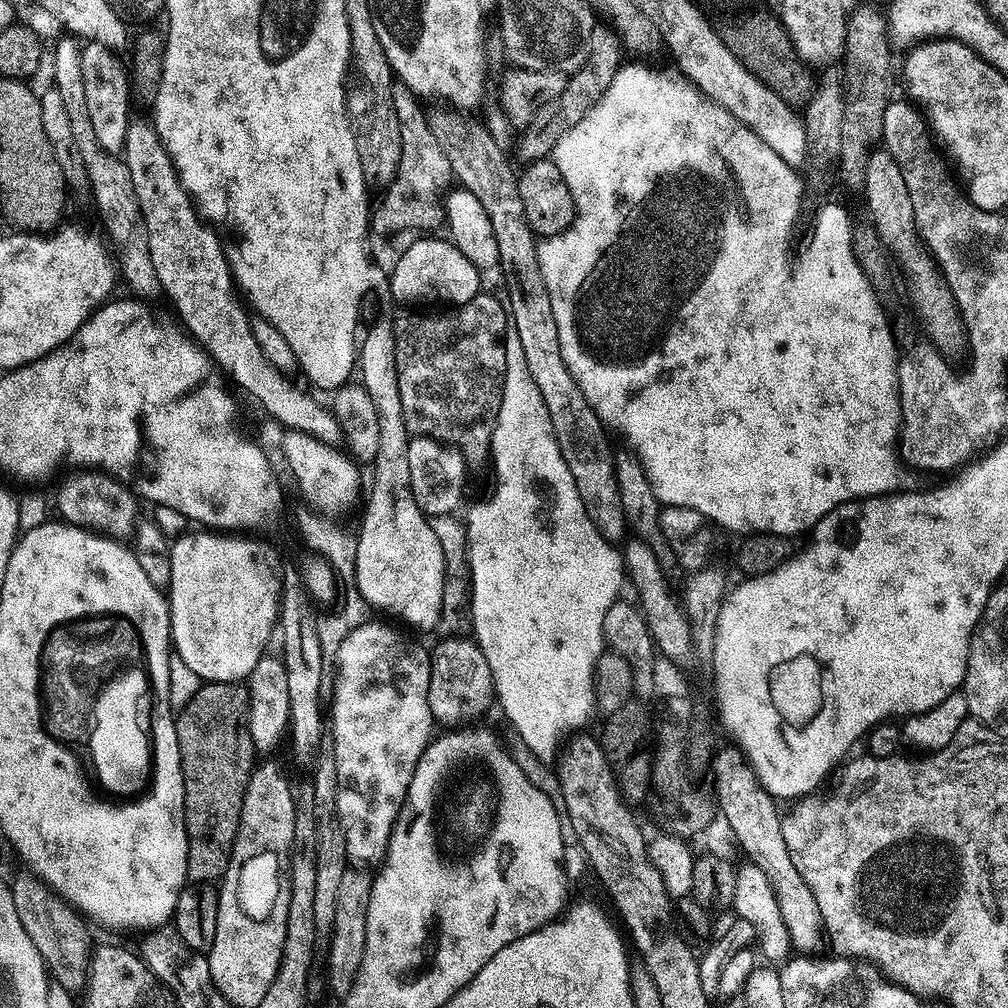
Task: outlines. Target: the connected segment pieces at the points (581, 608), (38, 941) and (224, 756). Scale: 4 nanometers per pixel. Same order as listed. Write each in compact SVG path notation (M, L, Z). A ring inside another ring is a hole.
M512 356L512 360L506 360L506 374L504 375L504 393L498 410L496 426L492 430L492 443L490 447L490 465L496 471L496 489L485 500L472 504L468 508L468 520L463 521L464 537L467 540L467 579L470 585L470 599L466 605L467 611L472 611L472 632L476 644L482 650L486 658L486 666L490 666L492 675L492 690L498 701L498 708L504 711L506 719L512 723L514 731L520 735L520 740L525 749L533 755L550 757L555 751L556 744L560 739L569 739L579 728L584 728L591 718L596 707L596 663L601 654L606 651L604 642L604 623L606 622L606 610L621 595L620 587L625 587L626 573L622 567L622 556L617 545L613 541L604 539L597 524L592 521L592 515L582 502L578 494L578 486L558 450L558 442L552 433L550 418L546 414L546 406L542 402L542 396L538 394L538 388L528 373L526 358L520 360L520 356Z
M27 875L11 881L14 910L18 910L18 918L26 934L30 934L30 942L38 946L38 954L42 954L55 983L69 990L76 990L76 987L79 989L85 983L86 969L90 963L88 928L84 925L85 917L68 901L61 898L55 890L49 888L39 876Z
M201 683L198 694L175 713L184 779L184 825L188 835L188 879L197 884L223 877L234 850L242 802L258 760L250 738L250 698L243 683Z

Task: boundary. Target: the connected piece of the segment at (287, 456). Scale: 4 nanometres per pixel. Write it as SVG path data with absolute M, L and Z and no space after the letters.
M291 430L285 431L284 435L284 460L288 463L288 468L292 471L292 476L296 479L296 484L300 487L300 492L305 496L307 503L312 505L317 511L332 514L328 512L342 512L350 504L354 503L360 496L360 474L356 470L355 463L347 464L340 456L335 456L331 447L319 444L311 436L304 436L300 432Z

